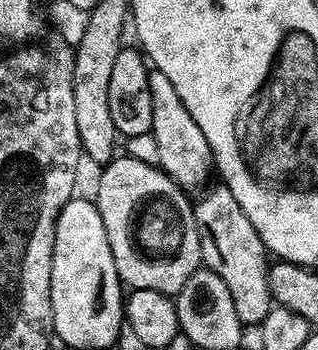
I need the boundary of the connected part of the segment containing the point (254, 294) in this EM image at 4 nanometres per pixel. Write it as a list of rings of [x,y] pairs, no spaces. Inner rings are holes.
[[[223,185],[211,187],[203,192],[205,195],[200,200],[195,200],[192,208],[203,266],[218,273],[226,289],[230,289],[230,298],[234,301],[234,310],[238,312],[241,324],[259,325],[274,306],[268,284],[269,252],[254,225],[250,225],[250,217],[246,217],[238,201],[234,201],[234,193]]]

